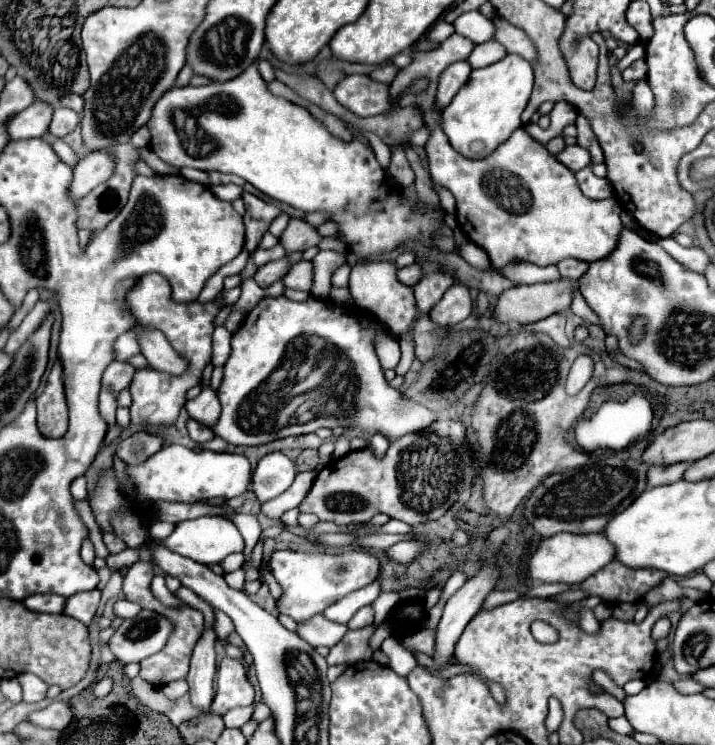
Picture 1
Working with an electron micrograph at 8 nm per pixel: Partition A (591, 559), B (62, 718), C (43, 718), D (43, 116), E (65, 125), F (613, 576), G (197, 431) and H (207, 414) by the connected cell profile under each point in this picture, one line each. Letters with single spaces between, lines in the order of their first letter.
A
B C
D
E
F
G
H

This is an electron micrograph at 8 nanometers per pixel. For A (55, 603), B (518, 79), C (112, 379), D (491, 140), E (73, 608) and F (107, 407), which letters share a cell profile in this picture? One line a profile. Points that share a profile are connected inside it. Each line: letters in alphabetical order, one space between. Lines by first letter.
A
B D
C F
E

